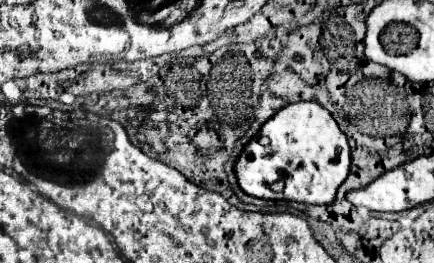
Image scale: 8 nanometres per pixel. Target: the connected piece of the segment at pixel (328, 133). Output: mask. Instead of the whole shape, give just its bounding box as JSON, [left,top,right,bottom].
[234,102,350,204]

